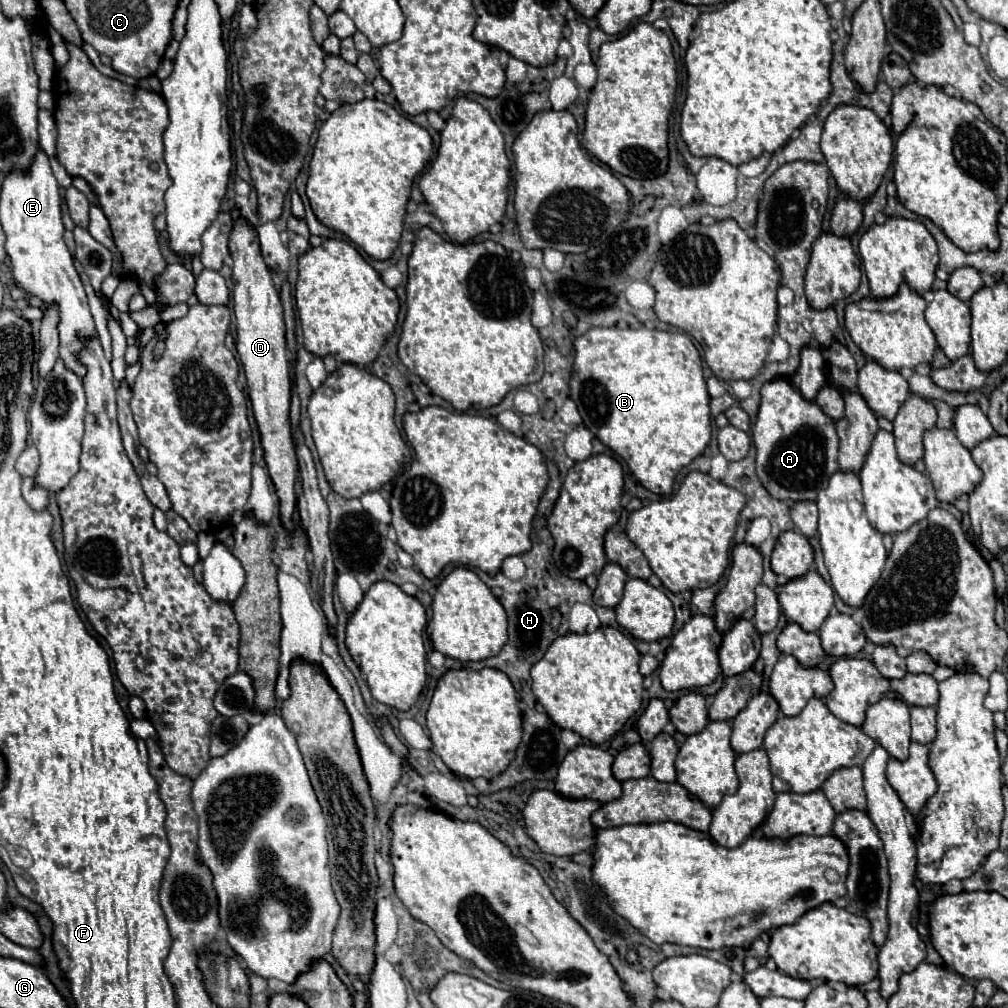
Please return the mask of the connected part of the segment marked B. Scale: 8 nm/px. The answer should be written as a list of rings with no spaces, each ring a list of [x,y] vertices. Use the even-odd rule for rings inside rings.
[[[611,326],[587,330],[575,338],[573,346],[575,364],[569,380],[569,398],[575,402],[585,428],[627,462],[641,486],[655,494],[671,494],[677,472],[701,456],[711,440],[709,394],[695,344],[681,332]]]

